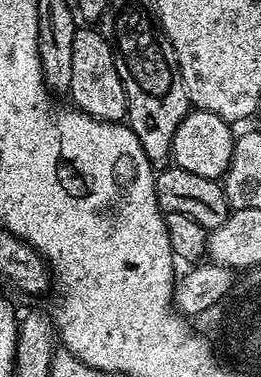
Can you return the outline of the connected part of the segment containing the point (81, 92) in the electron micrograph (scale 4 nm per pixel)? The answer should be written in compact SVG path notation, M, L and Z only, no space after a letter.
M80 28L74 36L72 47L74 53L70 67L70 88L67 91L72 97L71 105L103 122L124 122L128 113L128 97L108 41L102 37L99 29Z

